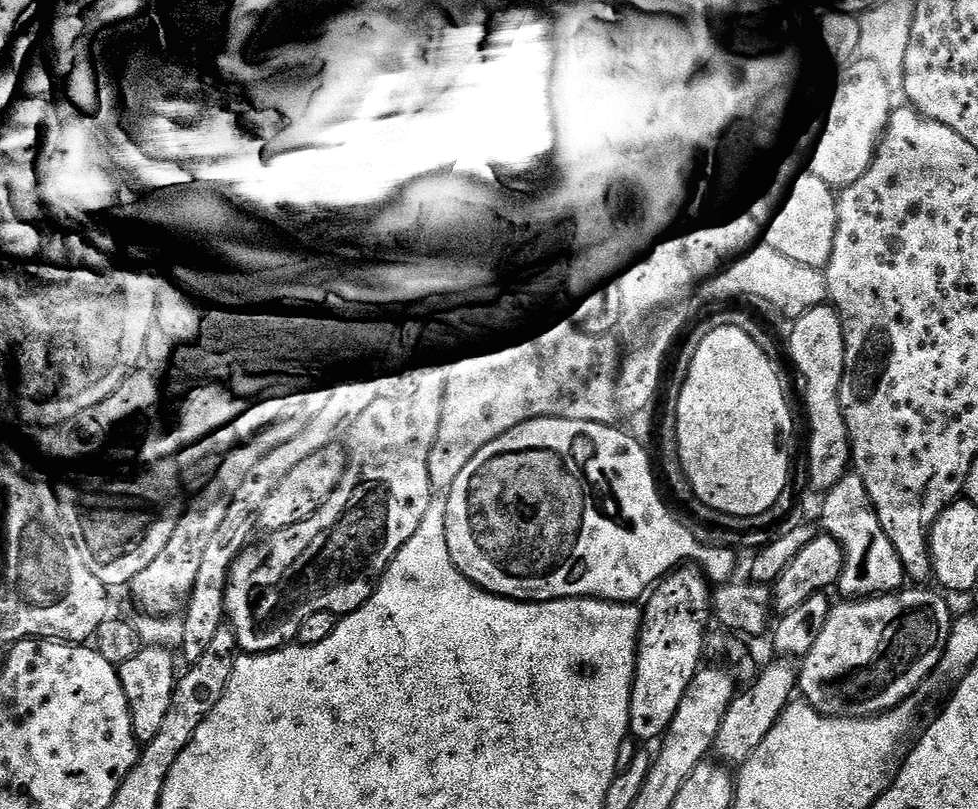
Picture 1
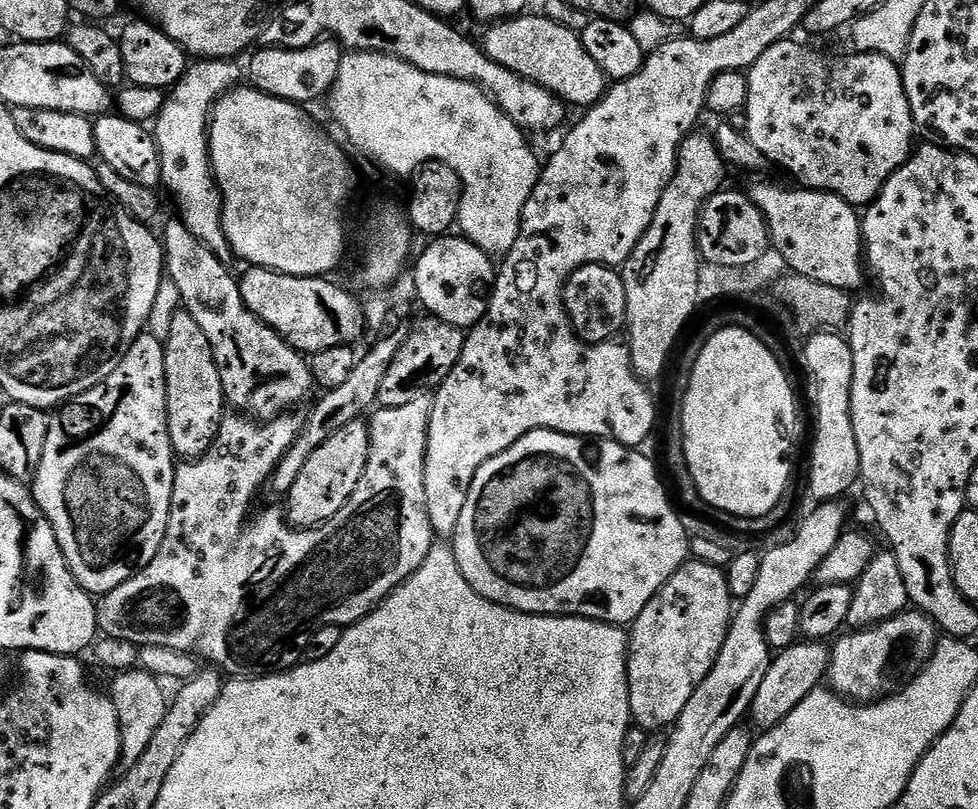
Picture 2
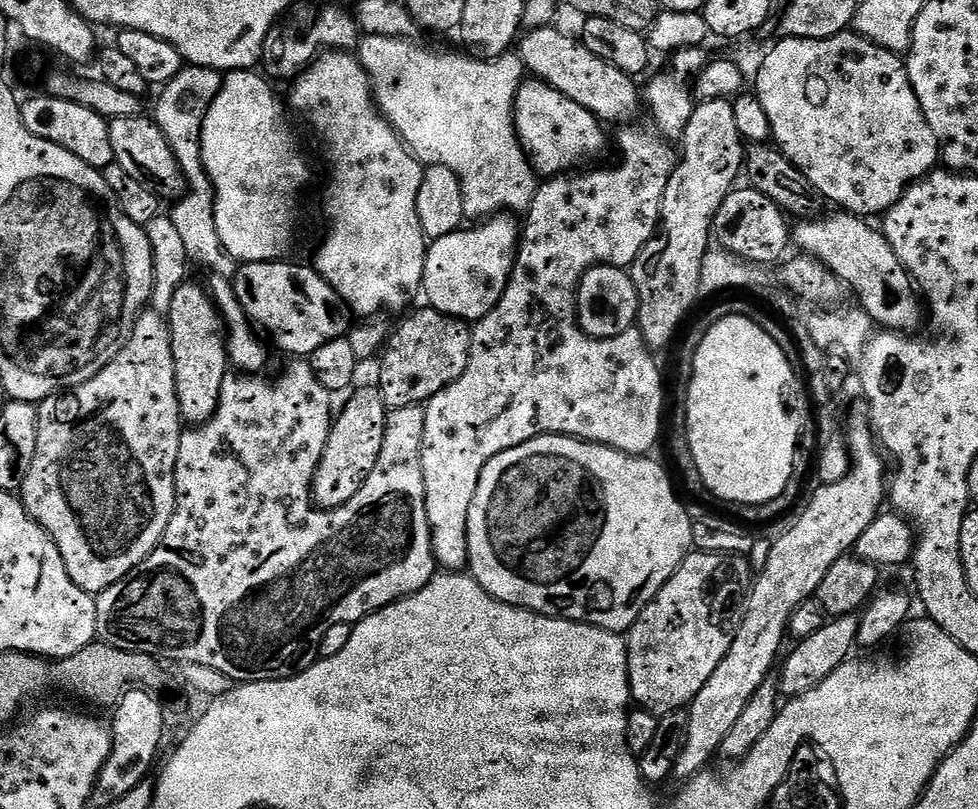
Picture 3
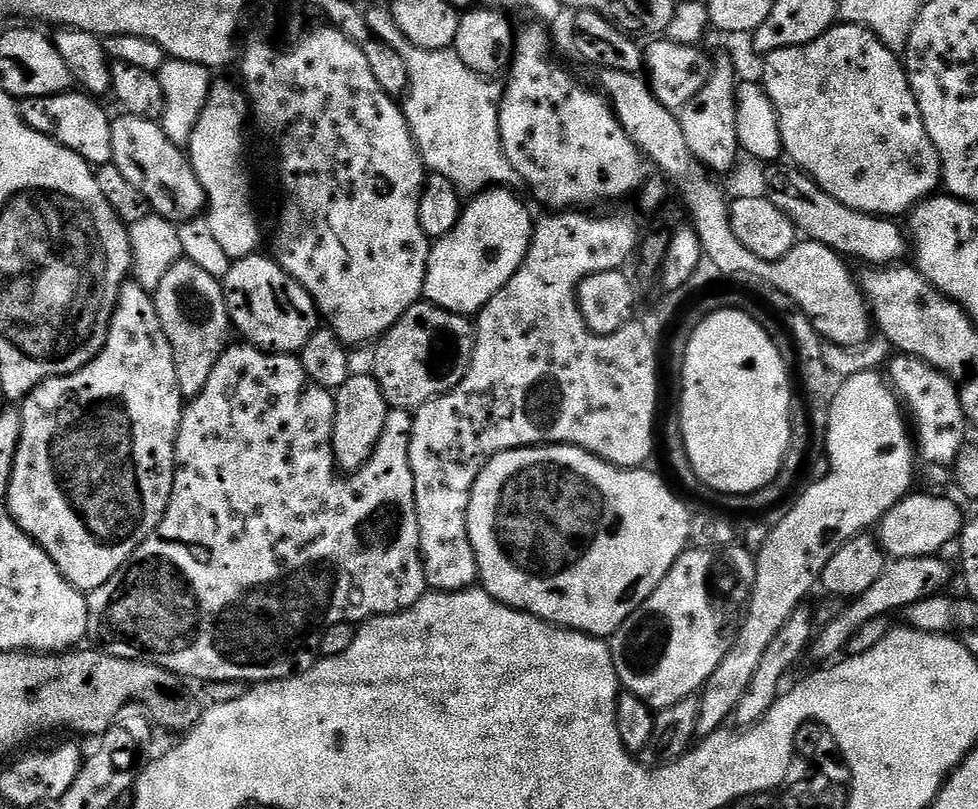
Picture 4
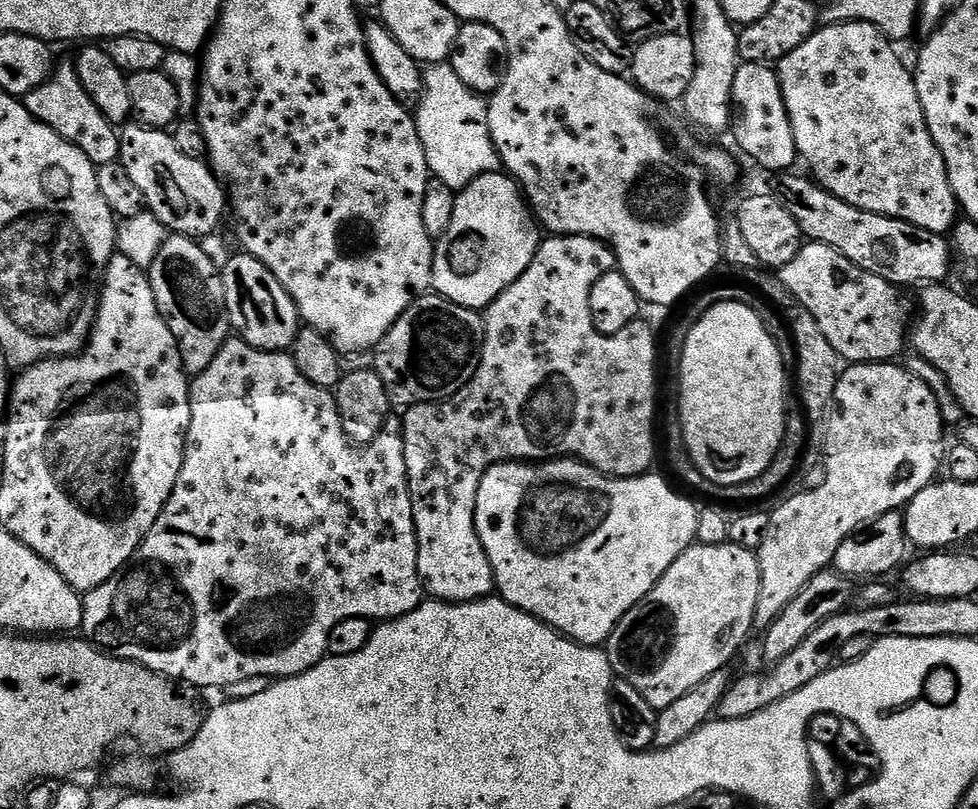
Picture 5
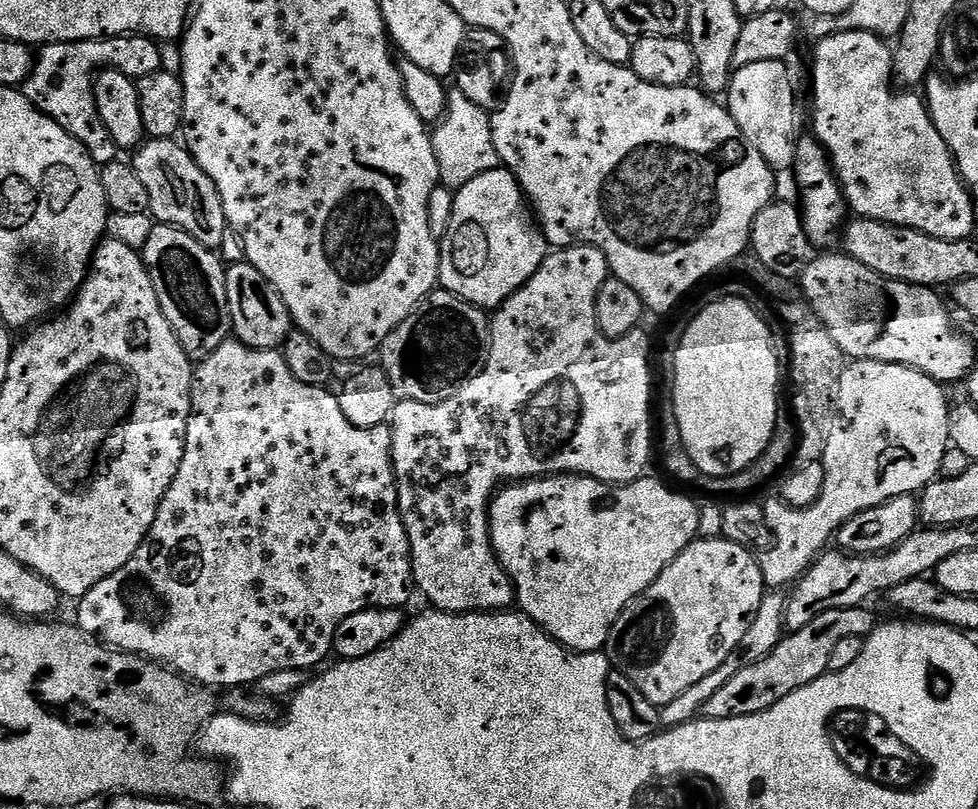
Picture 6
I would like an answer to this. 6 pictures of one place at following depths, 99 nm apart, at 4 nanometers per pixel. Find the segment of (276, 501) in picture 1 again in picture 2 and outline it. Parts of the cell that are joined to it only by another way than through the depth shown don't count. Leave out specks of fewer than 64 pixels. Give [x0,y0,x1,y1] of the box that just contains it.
[286,419,372,528]

